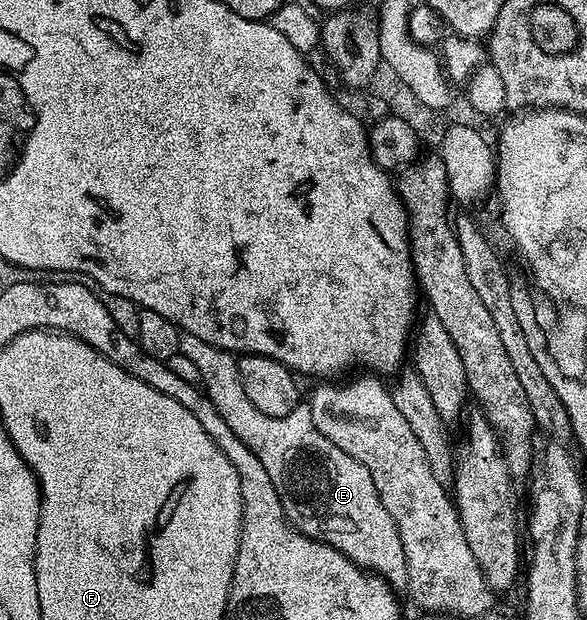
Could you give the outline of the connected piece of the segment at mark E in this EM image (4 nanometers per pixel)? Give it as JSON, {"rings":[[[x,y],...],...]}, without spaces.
{"rings":[[[182,333],[178,336],[178,349],[181,355],[188,357],[200,369],[201,390],[216,405],[216,413],[228,421],[232,433],[244,441],[247,451],[264,465],[264,469],[276,485],[276,493],[280,497],[280,505],[286,514],[286,520],[302,535],[336,548],[344,557],[348,557],[357,567],[382,576],[391,587],[402,589],[406,586],[406,562],[404,561],[404,545],[400,545],[400,533],[396,529],[396,521],[388,517],[388,509],[384,509],[384,501],[380,501],[380,493],[376,493],[376,485],[372,485],[372,473],[356,461],[356,457],[348,457],[344,449],[336,449],[316,425],[312,425],[312,413],[309,406],[299,405],[288,413],[288,417],[268,417],[248,401],[244,394],[244,385],[240,385],[238,361],[233,351],[225,351],[216,345],[208,345],[208,341],[200,341],[200,337]]]}

